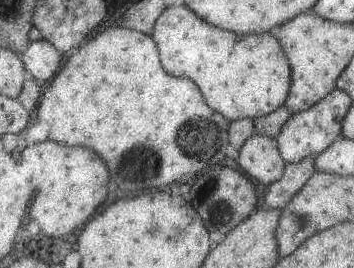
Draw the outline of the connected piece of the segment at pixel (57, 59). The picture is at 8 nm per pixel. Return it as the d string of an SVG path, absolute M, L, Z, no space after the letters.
M46 39L31 42L21 58L28 75L34 76L40 82L52 79L62 65L61 51Z

